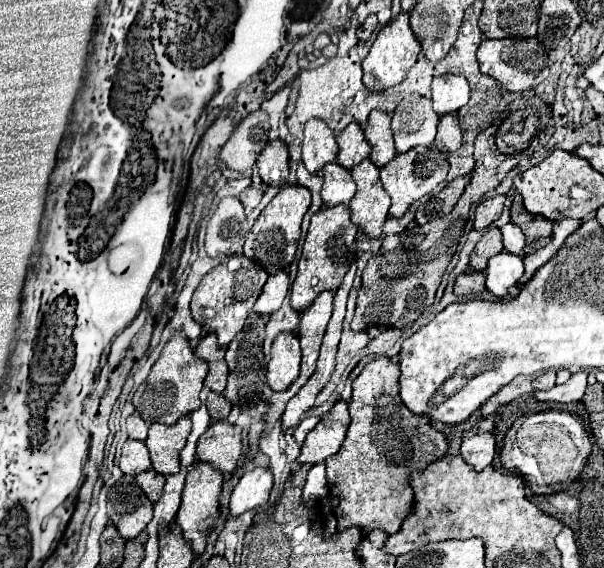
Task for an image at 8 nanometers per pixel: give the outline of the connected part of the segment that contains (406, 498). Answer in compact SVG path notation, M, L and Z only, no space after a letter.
M384 357L368 363L352 383L352 421L346 439L340 451L326 459L330 495L340 499L334 511L340 531L358 525L366 531L384 529L388 535L396 533L414 507L410 475L438 461L448 449L446 435L426 415L412 415L404 407L398 377L400 365Z

